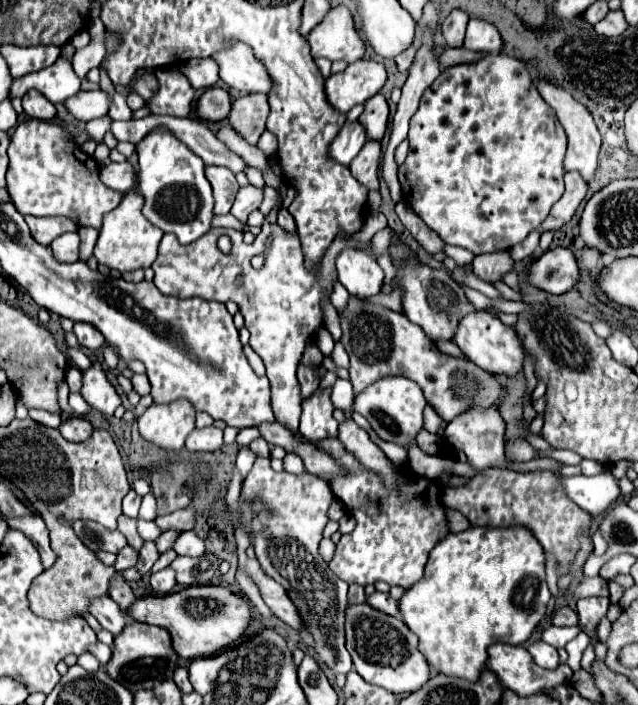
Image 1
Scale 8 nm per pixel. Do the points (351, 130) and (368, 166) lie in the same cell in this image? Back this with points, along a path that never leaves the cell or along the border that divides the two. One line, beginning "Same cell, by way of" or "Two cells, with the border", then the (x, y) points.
Two cells, with the border (349, 165), (353, 161), (353, 158), (355, 158), (355, 156), (359, 154), (361, 148), (363, 148), (363, 146), (367, 143), (368, 139)

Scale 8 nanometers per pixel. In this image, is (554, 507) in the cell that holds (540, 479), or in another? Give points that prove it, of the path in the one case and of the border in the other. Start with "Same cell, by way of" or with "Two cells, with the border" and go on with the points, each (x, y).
Same cell, by way of (549, 495)

